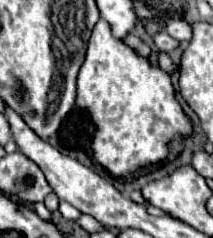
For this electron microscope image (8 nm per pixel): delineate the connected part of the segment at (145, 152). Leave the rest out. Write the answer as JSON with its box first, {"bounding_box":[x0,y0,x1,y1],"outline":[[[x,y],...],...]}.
{"bounding_box":[77,18,191,178],"outline":[[[101,18],[91,34],[85,62],[77,78],[77,106],[85,108],[95,124],[95,160],[115,178],[127,178],[141,166],[167,156],[167,142],[191,134],[191,120],[175,100],[171,78],[149,64],[121,40],[115,40]]]}

